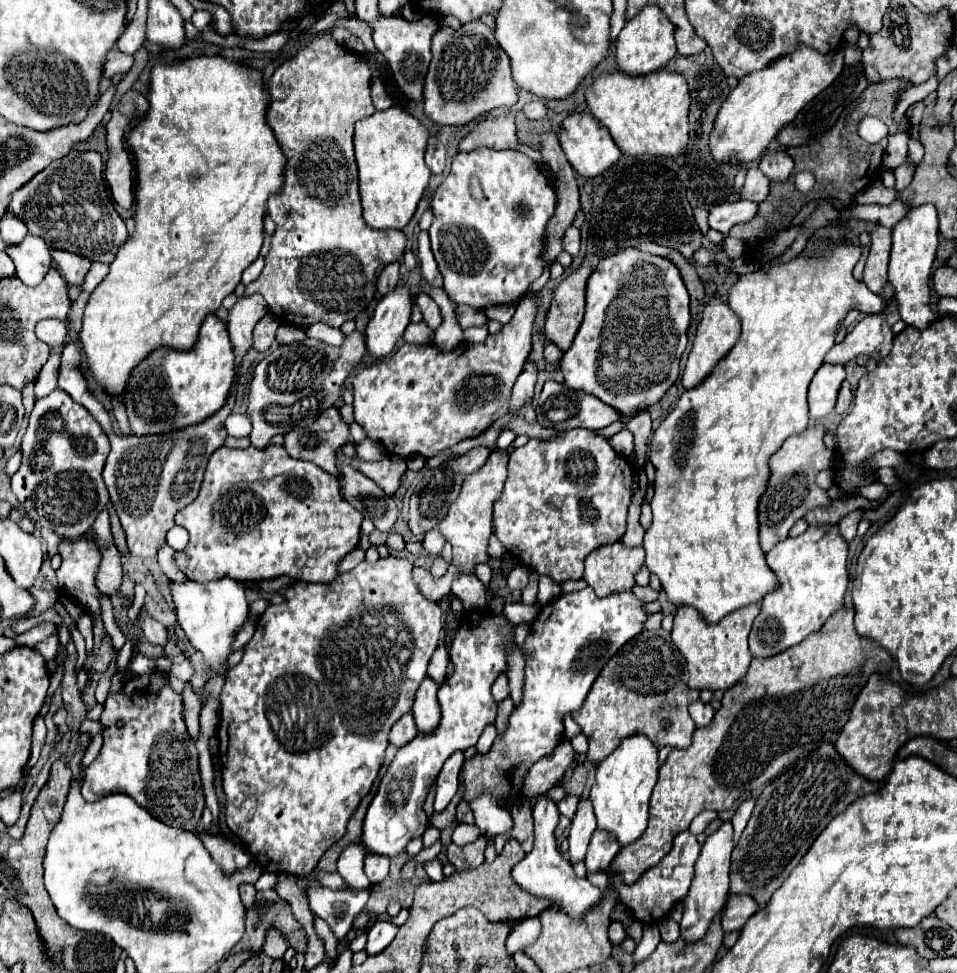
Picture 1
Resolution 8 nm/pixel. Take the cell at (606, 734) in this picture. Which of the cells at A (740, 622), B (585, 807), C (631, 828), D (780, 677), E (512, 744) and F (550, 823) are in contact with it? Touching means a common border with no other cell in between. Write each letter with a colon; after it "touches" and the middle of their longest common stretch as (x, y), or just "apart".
A: touches (685, 661)
B: apart
C: touches (625, 738)
D: touches (690, 743)
E: touches (602, 669)
F: apart

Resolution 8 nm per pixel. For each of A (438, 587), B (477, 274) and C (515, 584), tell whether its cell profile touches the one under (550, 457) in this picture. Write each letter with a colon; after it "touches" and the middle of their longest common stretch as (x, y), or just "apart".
A: touches (502, 489)
B: apart
C: touches (524, 566)

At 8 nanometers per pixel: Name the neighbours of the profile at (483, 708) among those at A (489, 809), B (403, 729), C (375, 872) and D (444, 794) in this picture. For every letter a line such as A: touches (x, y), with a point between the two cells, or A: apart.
A: apart
B: touches (408, 742)
C: touches (378, 853)
D: touches (445, 760)

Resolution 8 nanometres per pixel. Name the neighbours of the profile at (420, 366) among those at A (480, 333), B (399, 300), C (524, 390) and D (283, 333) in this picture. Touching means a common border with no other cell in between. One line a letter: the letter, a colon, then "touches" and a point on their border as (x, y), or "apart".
A: touches (476, 344)
B: touches (386, 356)
C: touches (514, 383)
D: apart

